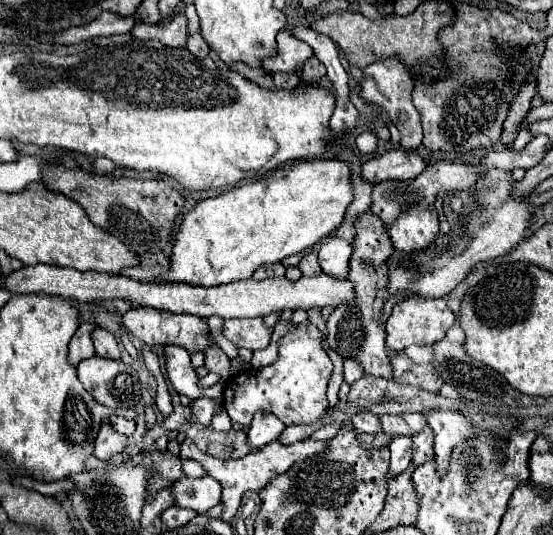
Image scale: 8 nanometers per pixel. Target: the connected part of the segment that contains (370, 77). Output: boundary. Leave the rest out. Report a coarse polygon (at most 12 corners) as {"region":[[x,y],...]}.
{"region":[[399,60],[363,70],[359,94],[389,114],[401,146],[421,146],[413,80]]}

